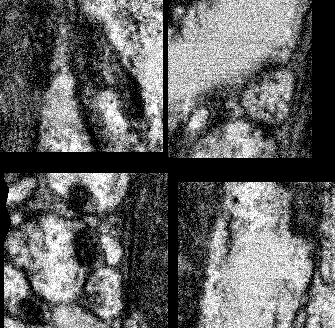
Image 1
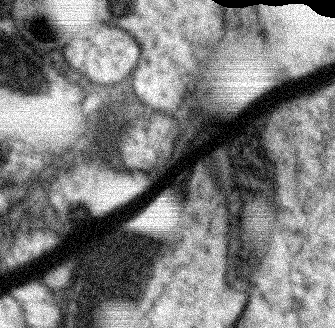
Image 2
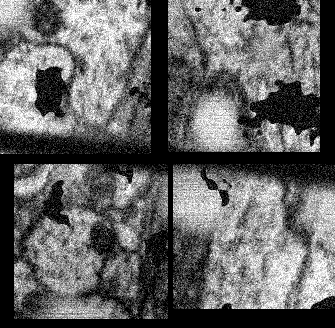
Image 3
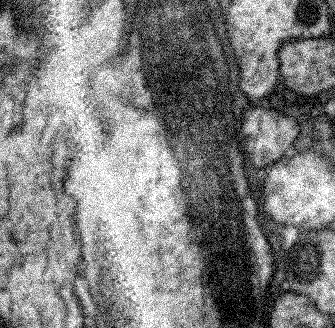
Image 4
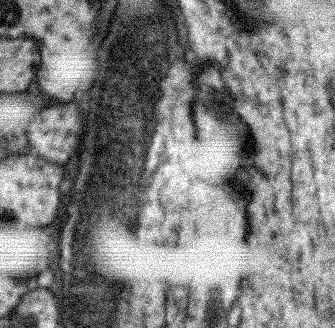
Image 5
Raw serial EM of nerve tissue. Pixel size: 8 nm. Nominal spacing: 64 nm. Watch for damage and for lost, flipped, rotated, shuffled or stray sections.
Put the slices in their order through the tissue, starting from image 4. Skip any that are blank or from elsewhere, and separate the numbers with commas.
4, 5, 1, 3, 2

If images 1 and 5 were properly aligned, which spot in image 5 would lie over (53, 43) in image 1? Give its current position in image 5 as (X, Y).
(161, 83)

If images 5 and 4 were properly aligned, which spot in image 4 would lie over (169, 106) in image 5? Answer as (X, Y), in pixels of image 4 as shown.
(145, 117)

